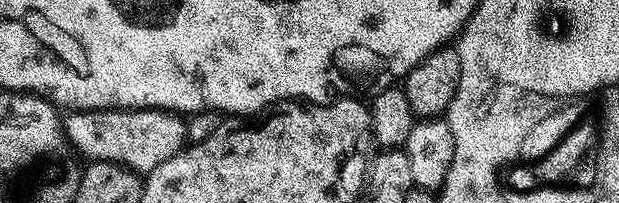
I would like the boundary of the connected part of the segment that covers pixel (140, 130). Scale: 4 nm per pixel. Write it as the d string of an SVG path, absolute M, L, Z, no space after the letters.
M81 109L72 111L63 118L62 128L67 144L73 145L88 161L109 161L124 165L133 172L146 175L154 171L166 159L179 153L186 145L186 125L177 114L163 109Z

